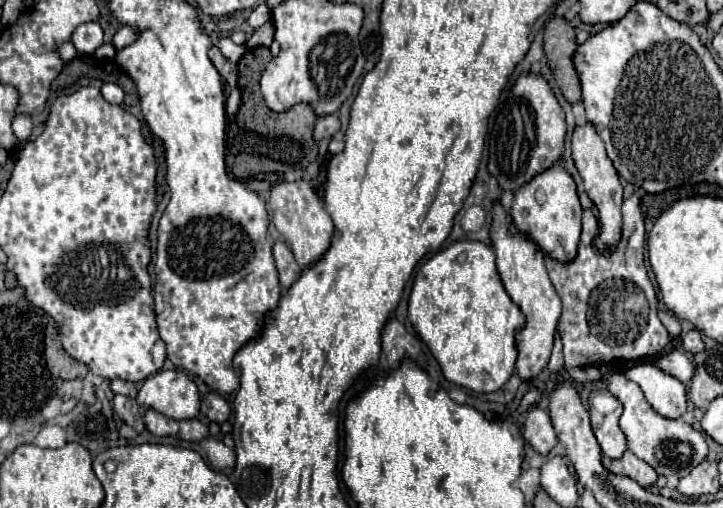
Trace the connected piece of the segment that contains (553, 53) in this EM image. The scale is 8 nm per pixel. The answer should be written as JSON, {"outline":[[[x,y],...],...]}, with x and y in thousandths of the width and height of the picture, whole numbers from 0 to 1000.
{"outline":[[[763,33],[752,61],[752,104],[786,203],[802,199],[802,156],[791,124],[797,93],[794,53],[780,33]]]}

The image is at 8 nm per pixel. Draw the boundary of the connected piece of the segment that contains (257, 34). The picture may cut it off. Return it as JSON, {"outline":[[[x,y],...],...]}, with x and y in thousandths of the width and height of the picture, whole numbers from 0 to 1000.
{"outline":[[[371,41],[371,45],[365,45],[360,57],[354,57],[354,61],[351,61],[351,69],[340,81],[340,93],[346,93],[346,96],[360,93],[360,89],[373,93],[376,77],[379,77],[379,45],[376,45],[376,41]]]}

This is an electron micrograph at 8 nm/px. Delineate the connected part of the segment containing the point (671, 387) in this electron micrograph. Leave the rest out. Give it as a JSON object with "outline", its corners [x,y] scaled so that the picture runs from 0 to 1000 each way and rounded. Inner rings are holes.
{"outline":[[[888,711],[863,734],[885,758],[896,793],[907,813],[924,825],[938,825],[949,809],[949,766],[935,746],[896,711]]]}

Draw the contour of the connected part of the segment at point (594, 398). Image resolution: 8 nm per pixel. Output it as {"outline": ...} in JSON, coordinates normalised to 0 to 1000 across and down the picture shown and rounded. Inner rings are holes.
{"outline":[[[824,768],[816,776],[816,829],[833,892],[844,904],[858,904],[866,888],[863,852],[855,841],[860,797],[841,768]]]}

